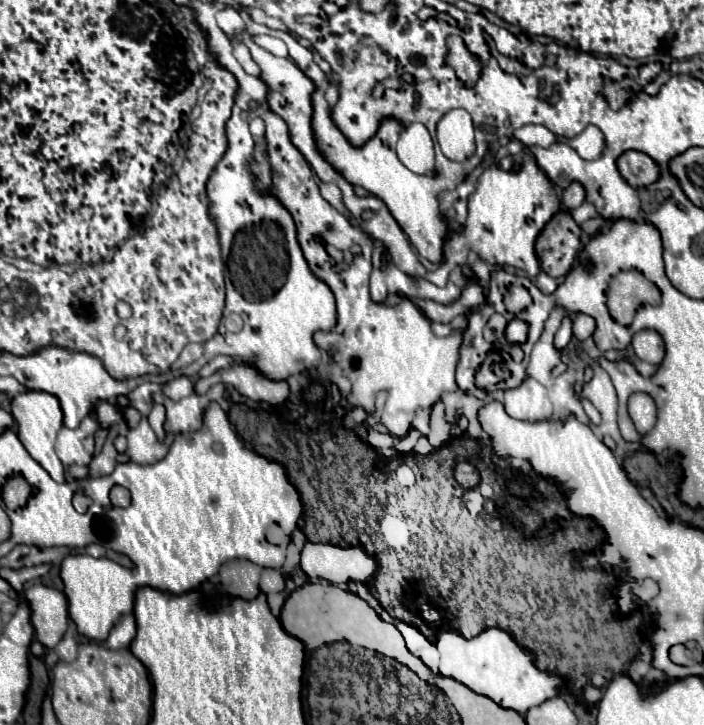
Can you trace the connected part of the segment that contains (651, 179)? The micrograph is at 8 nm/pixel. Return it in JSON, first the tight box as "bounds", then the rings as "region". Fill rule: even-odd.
{"bounds":[617,151,661,187],"region":[[[627,151],[617,159],[617,167],[625,181],[633,187],[647,187],[659,181],[661,171],[659,165],[641,151]]]}

